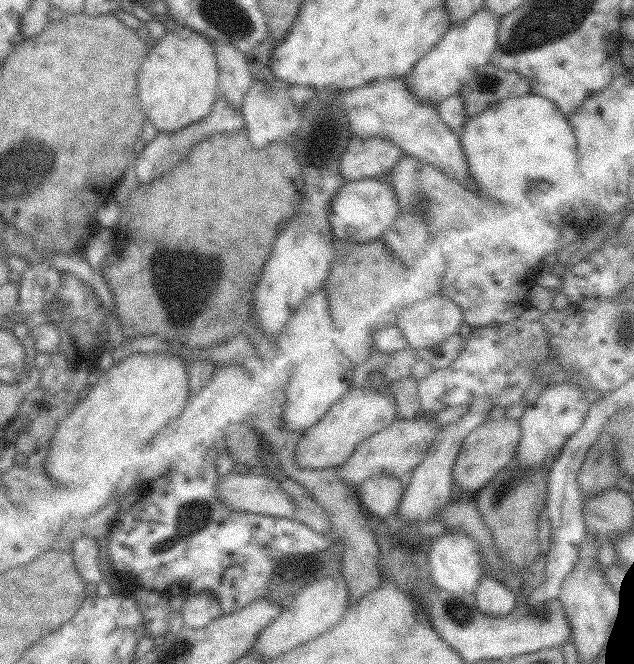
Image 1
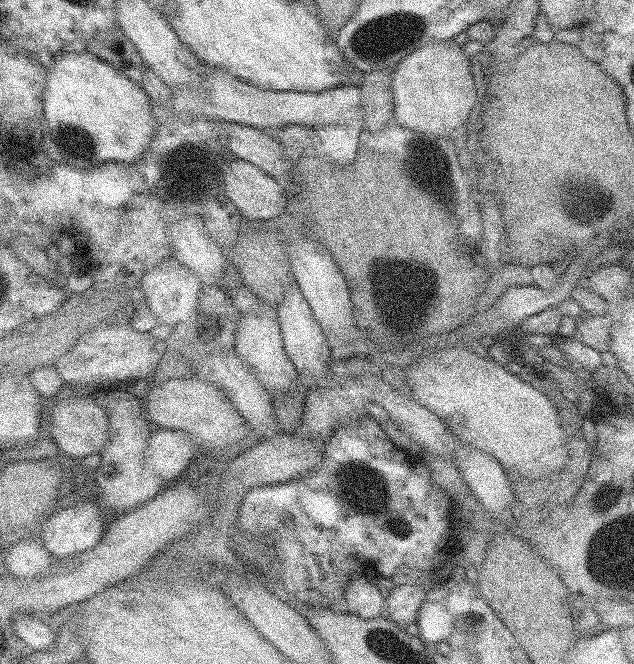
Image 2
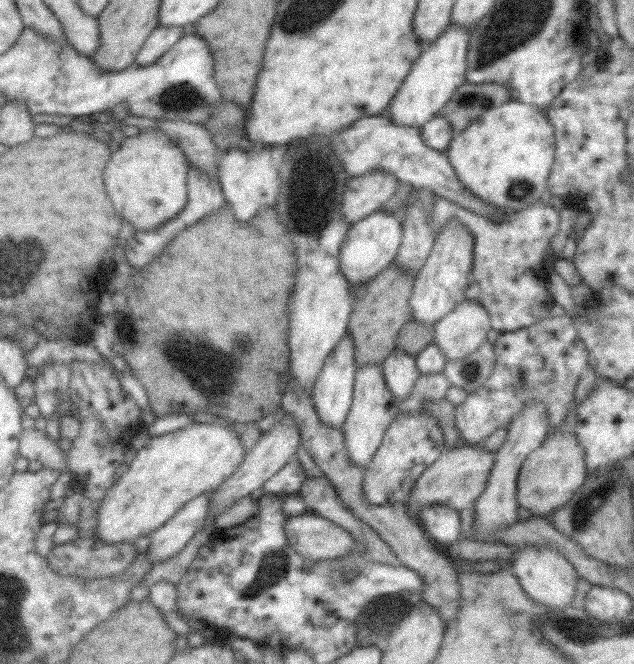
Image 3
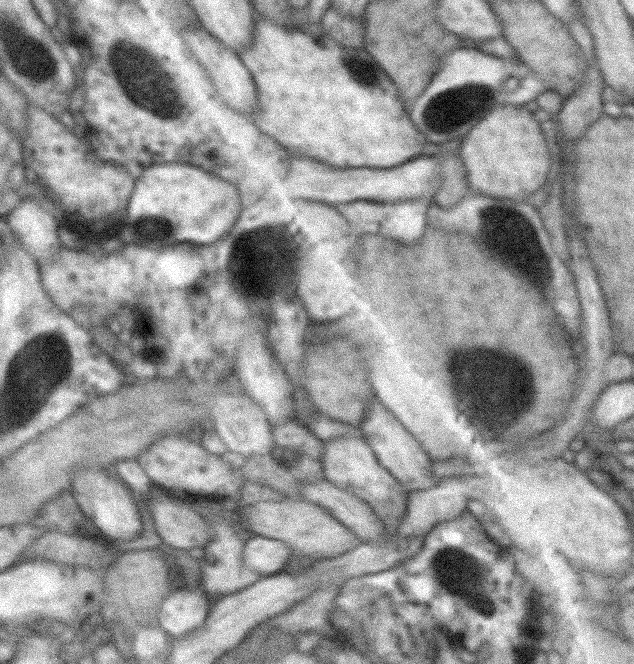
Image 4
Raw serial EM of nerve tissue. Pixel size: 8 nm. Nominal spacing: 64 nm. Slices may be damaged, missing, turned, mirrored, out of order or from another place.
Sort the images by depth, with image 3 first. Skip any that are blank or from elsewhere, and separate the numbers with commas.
3, 1, 2, 4

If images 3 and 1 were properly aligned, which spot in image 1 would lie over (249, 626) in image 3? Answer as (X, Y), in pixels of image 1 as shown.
(159, 578)

